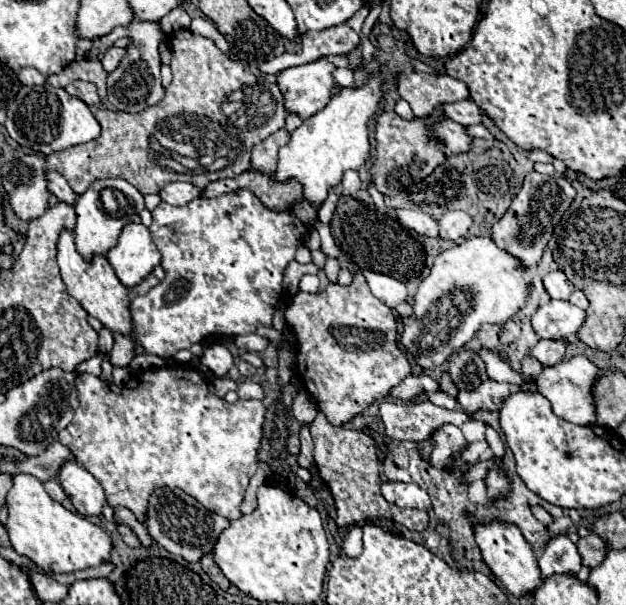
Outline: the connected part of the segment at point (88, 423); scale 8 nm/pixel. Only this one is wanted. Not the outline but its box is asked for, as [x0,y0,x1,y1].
[59,367,265,521]

